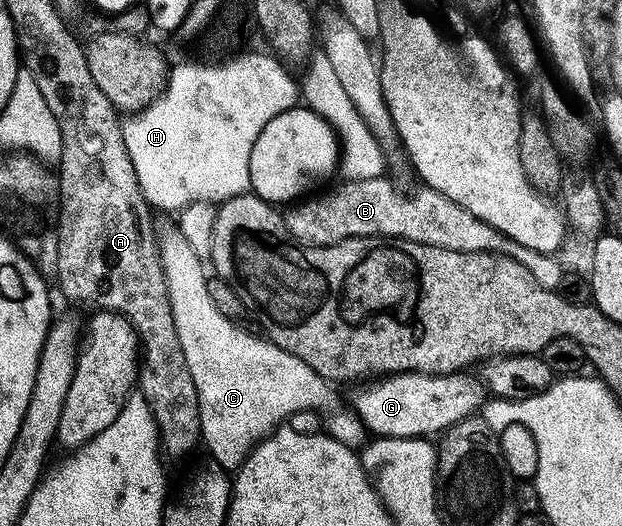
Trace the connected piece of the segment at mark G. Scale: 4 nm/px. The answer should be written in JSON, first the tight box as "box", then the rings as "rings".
{"box":[351,373,486,438],"rings":[[[418,373],[391,374],[366,384],[352,398],[351,409],[361,420],[367,431],[381,438],[416,438],[434,436],[451,427],[465,423],[472,414],[476,413],[484,402],[486,389],[479,377],[468,376],[469,373],[430,375]]]}

